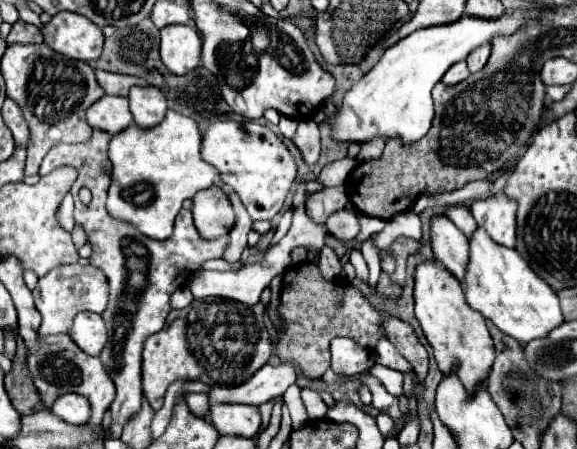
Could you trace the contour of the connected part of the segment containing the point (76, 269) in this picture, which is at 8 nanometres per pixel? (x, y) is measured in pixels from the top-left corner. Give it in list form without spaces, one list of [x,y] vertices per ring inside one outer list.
[[[58,265],[56,269],[48,271],[44,277],[38,279],[36,289],[32,291],[36,309],[42,315],[42,323],[38,333],[40,335],[58,335],[68,333],[76,313],[80,311],[94,311],[102,313],[108,305],[108,279],[96,265]]]

